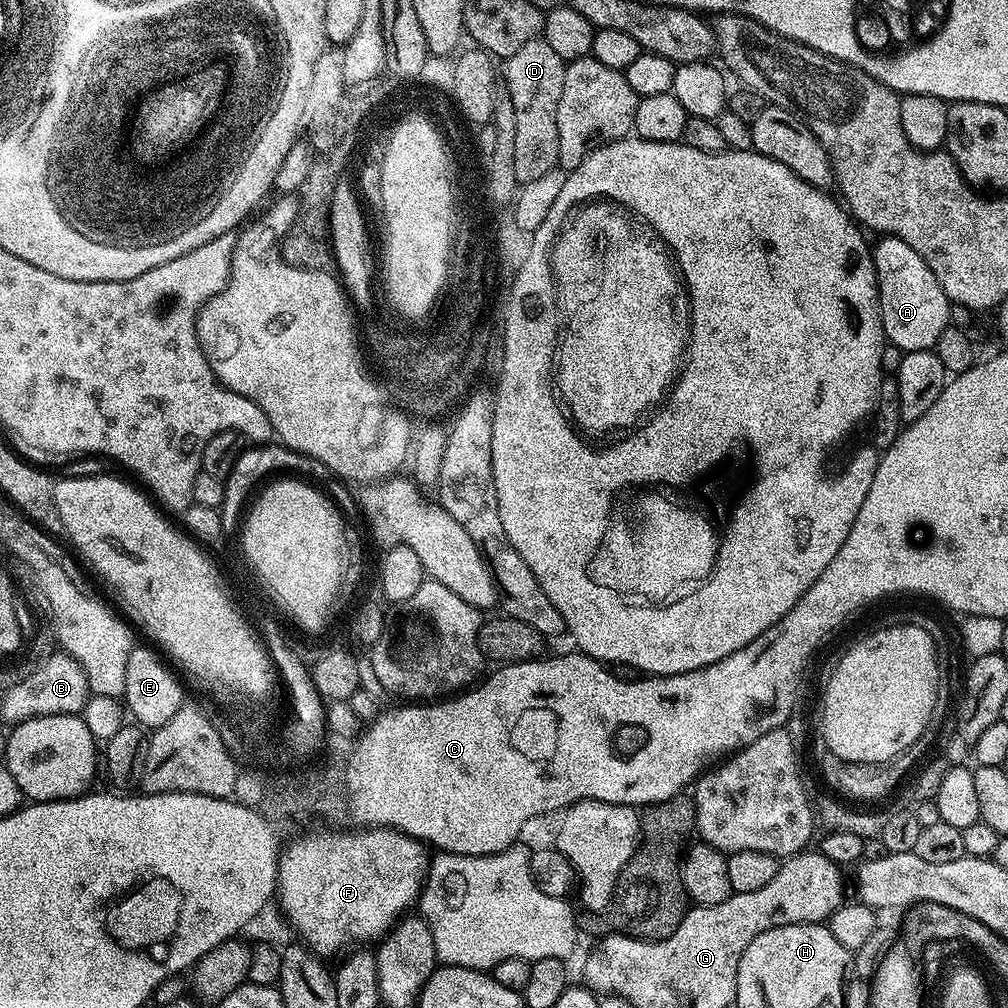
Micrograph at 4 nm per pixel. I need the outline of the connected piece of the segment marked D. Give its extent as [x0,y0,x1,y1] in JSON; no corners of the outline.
[502,38,566,185]

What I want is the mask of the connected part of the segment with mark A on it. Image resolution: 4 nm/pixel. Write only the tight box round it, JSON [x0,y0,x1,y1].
[872,236,948,353]

